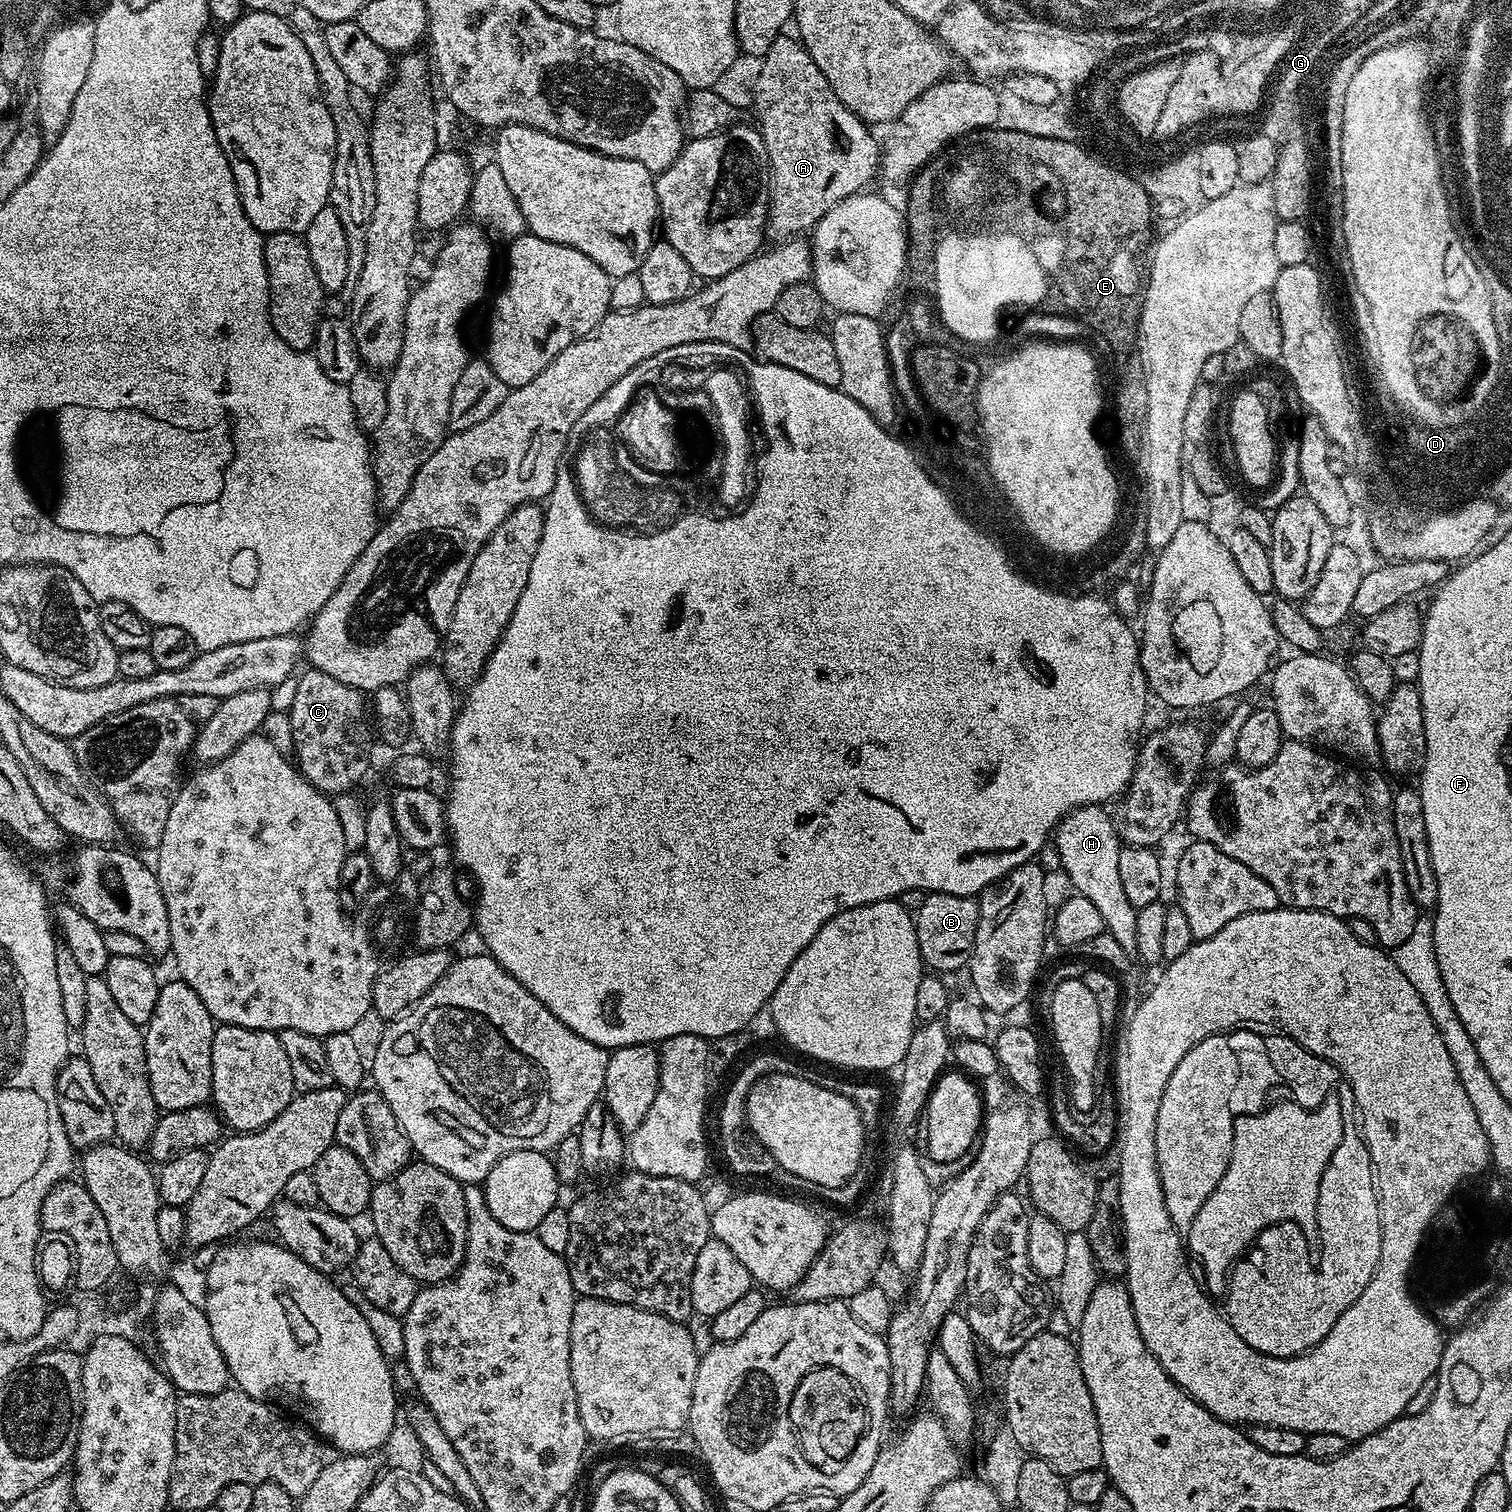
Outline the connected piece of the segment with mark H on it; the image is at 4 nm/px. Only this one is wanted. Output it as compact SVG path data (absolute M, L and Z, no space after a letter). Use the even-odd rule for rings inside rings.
M1087 804L1074 808L1056 825L1054 841L1060 864L1079 895L1090 898L1102 914L1102 922L1108 933L1118 938L1119 944L1130 954L1136 951L1135 934L1138 931L1136 907L1126 898L1118 875L1118 854L1122 847L1120 833L1116 831L1115 819L1107 807Z

